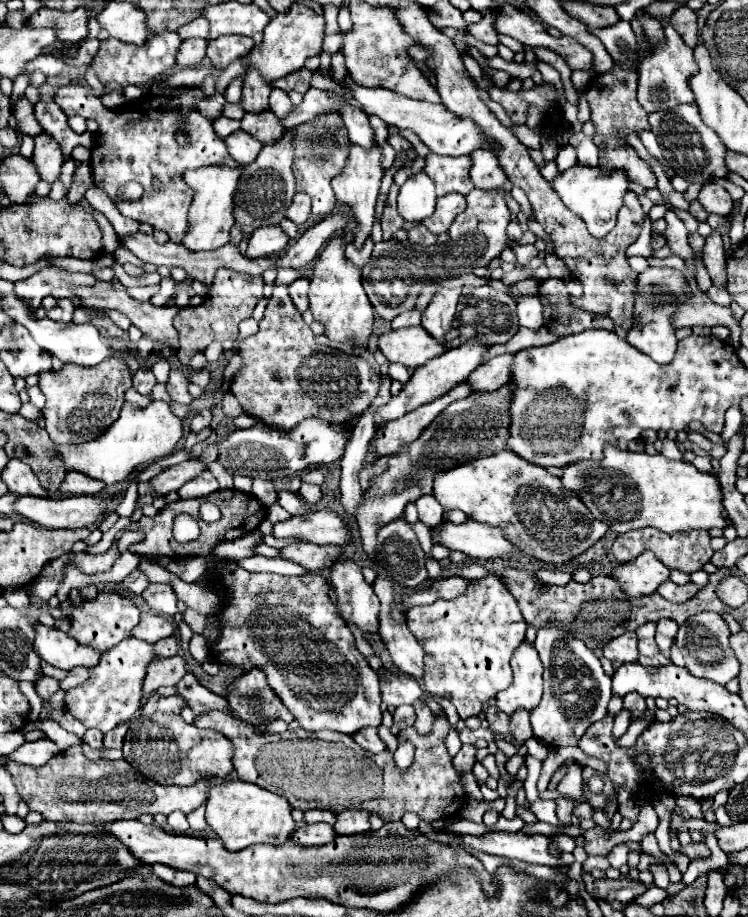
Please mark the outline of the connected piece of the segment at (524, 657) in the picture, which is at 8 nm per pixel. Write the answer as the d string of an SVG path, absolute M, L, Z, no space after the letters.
M522 642L512 656L514 680L512 684L496 694L496 706L512 716L518 708L532 710L540 704L542 696L542 664L532 644Z

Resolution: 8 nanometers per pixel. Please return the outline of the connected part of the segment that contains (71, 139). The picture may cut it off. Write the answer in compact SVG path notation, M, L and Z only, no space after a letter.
M38 102L34 106L34 112L36 112L36 118L40 120L42 128L60 144L60 150L64 154L64 160L70 160L72 158L72 150L76 146L90 144L94 140L94 136L90 132L84 134L84 136L76 134L68 126L64 112L60 112L60 108L54 102Z

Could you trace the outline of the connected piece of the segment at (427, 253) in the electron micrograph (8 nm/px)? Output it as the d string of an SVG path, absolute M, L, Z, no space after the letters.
M474 188L466 196L466 200L468 208L456 216L456 220L450 226L450 240L438 246L438 250L412 246L408 240L374 244L372 258L362 268L362 284L380 318L392 320L398 314L412 310L414 308L412 286L416 286L418 282L434 282L440 278L452 278L464 272L472 272L478 266L486 266L492 258L498 258L502 250L514 242L506 232L510 224L510 210L504 202L504 190L486 192Z

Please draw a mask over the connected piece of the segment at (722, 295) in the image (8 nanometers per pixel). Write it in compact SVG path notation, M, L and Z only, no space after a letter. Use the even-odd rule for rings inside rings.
M712 286L708 292L708 298L714 302L714 304L720 304L720 306L730 306L730 294L726 288L718 288L718 286Z

